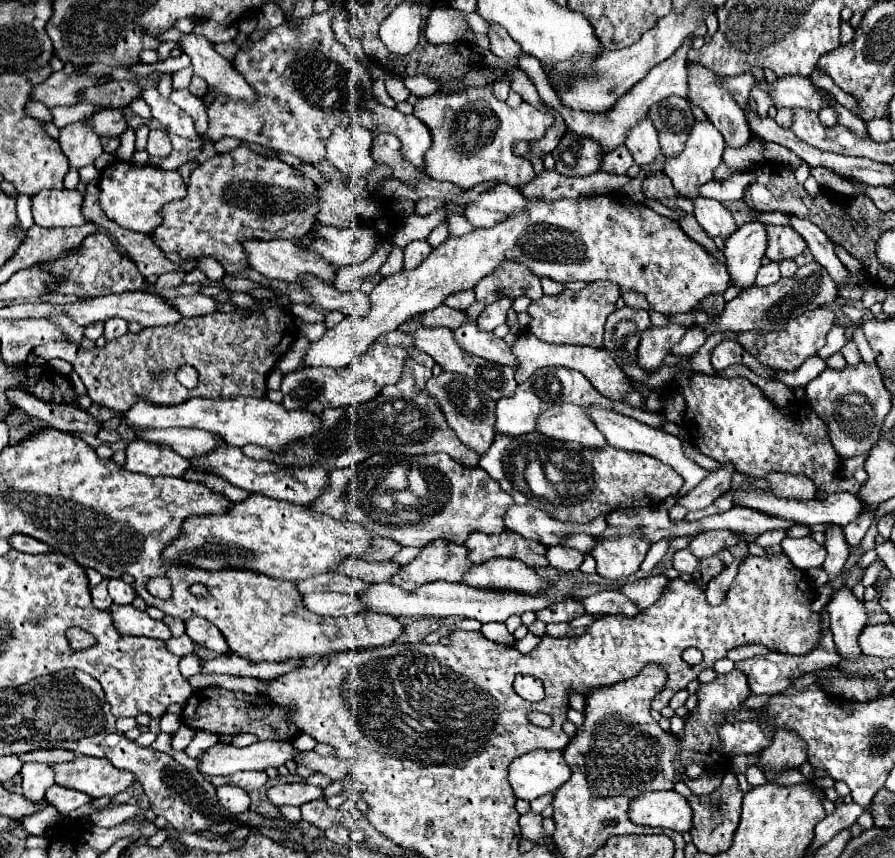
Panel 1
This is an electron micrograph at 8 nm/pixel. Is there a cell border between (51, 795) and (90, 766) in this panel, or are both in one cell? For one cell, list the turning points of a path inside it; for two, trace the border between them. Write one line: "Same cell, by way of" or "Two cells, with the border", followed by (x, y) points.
Two cells, with the border (54, 784), (61, 785), (61, 787), (67, 787), (68, 789), (82, 791), (83, 793), (89, 795), (89, 797), (91, 797), (92, 800)

